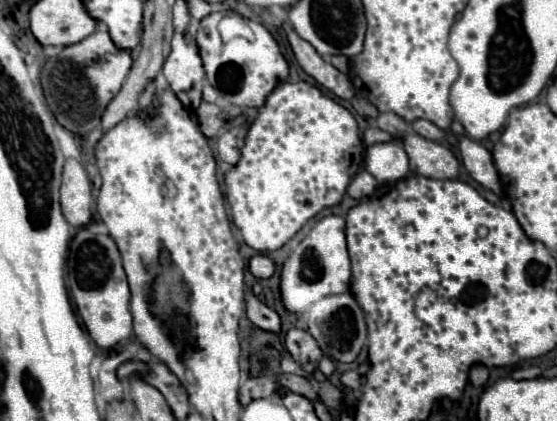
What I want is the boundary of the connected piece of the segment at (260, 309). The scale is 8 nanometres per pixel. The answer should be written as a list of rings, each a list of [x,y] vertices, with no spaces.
[[[247,294],[247,318],[265,332],[281,332],[281,320],[275,310],[259,302],[253,294]]]

